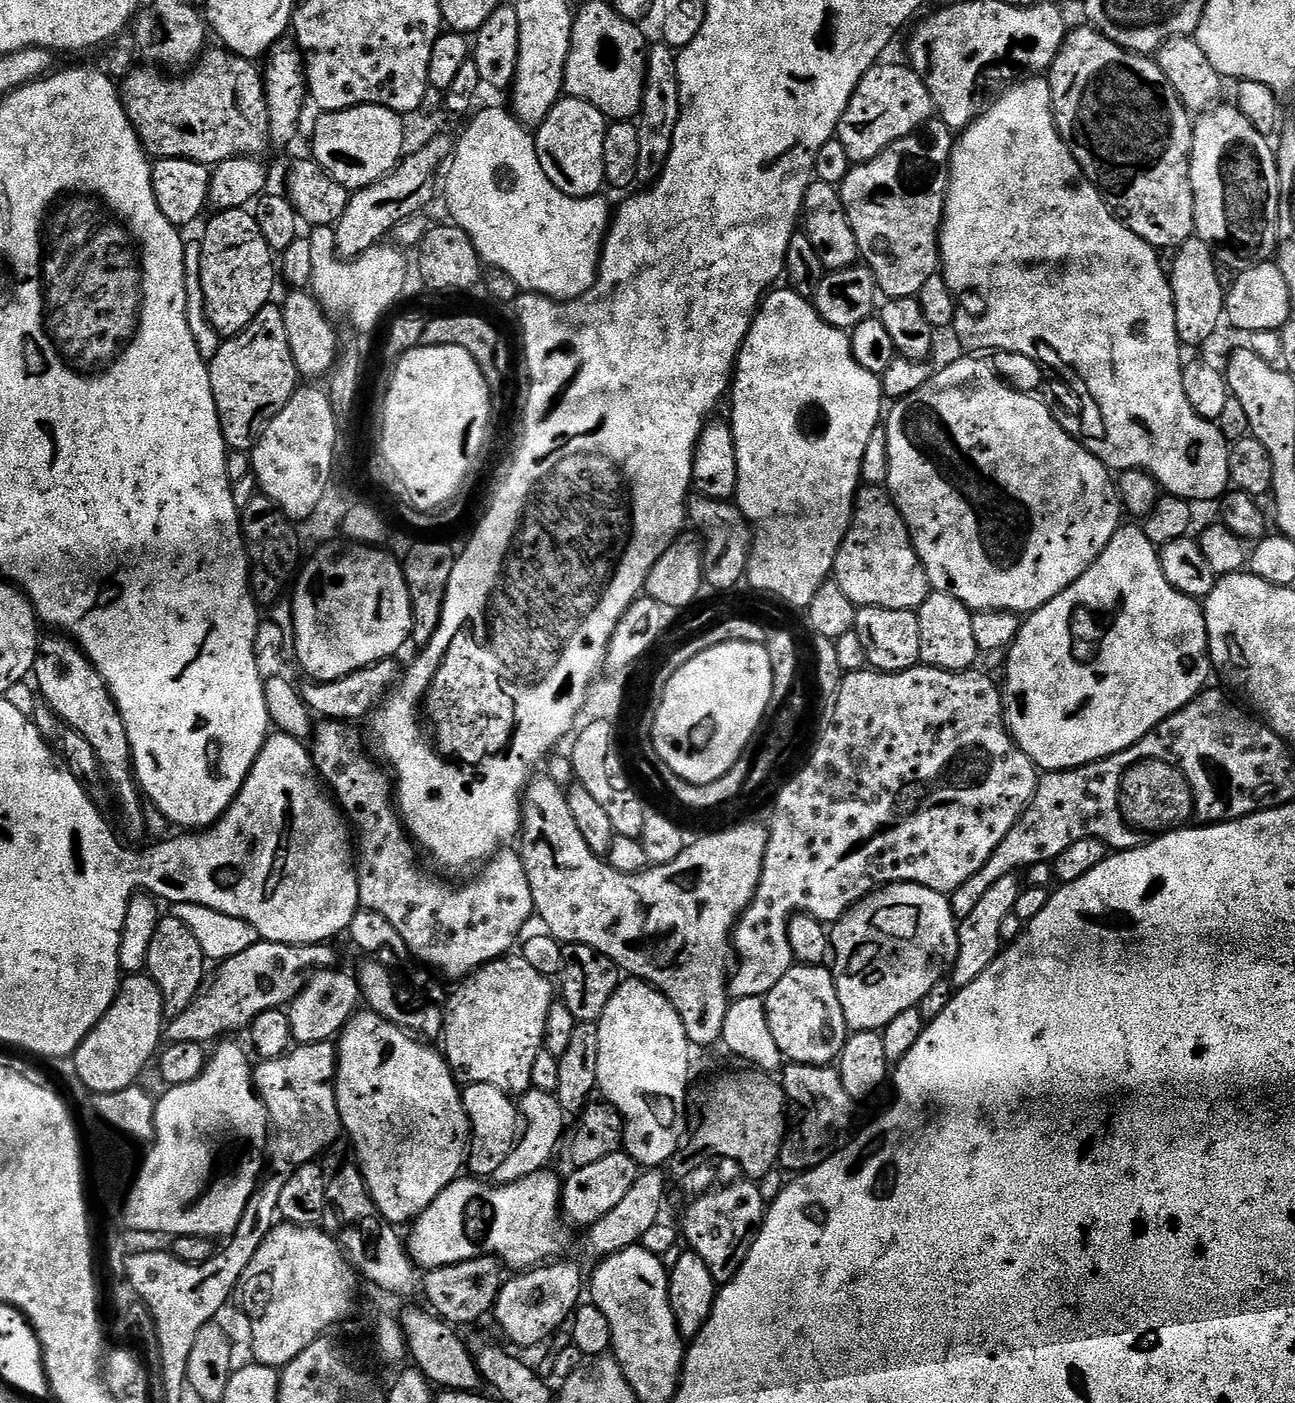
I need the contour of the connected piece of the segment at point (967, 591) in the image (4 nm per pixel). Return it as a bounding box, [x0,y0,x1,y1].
[886,354,1122,614]

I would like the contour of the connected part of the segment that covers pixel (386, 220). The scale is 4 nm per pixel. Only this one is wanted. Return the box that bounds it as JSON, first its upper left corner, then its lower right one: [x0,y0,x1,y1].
[334,134,453,258]

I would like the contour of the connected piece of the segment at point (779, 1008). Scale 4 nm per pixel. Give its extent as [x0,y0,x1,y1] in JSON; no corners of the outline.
[766,963,850,1065]

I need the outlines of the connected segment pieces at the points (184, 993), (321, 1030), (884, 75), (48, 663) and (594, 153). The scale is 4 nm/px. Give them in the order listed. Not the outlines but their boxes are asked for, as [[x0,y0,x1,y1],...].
[[146,915,206,1018],[287,968,362,1045],[835,62,934,164],[34,634,148,841],[535,96,609,196]]

